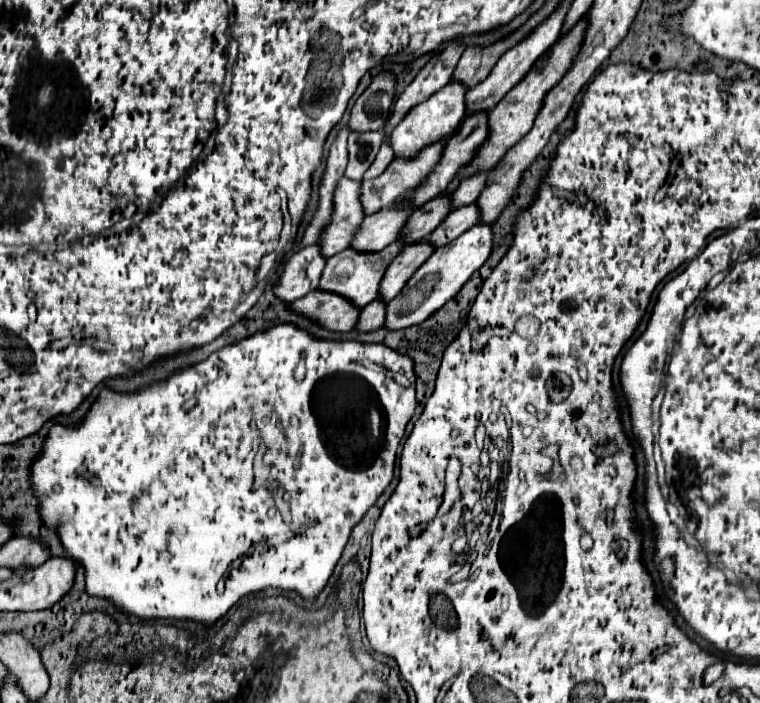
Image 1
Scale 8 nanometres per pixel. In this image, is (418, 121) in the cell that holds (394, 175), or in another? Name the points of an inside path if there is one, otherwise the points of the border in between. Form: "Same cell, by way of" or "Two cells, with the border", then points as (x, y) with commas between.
Two cells, with the border (394, 157), (410, 158), (419, 152), (421, 148), (433, 144), (433, 142), (438, 142), (446, 135), (452, 134)

